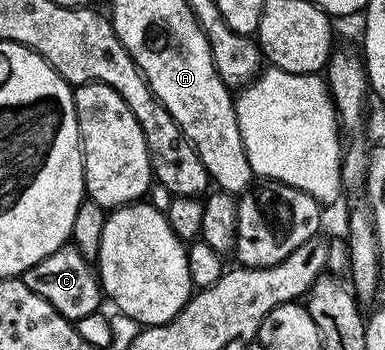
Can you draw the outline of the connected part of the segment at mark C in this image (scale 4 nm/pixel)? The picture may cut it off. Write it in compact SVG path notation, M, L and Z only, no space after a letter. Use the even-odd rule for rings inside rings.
M70 242L53 250L53 254L41 258L41 262L29 266L29 270L21 273L21 279L25 286L29 286L29 290L33 290L33 294L37 294L37 298L45 298L45 302L49 302L57 314L72 322L85 318L85 314L100 311L99 303L105 300L92 261L86 260L81 250L77 250Z

